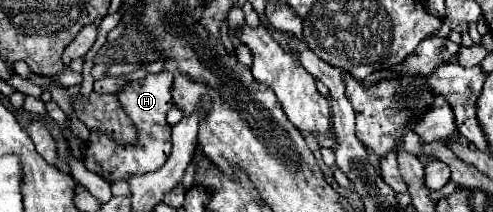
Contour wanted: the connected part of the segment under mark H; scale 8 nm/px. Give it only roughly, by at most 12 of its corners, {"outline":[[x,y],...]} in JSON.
{"outline":[[169,73],[115,93],[133,145],[105,131],[83,143],[85,167],[107,183],[159,169],[171,151]]}

